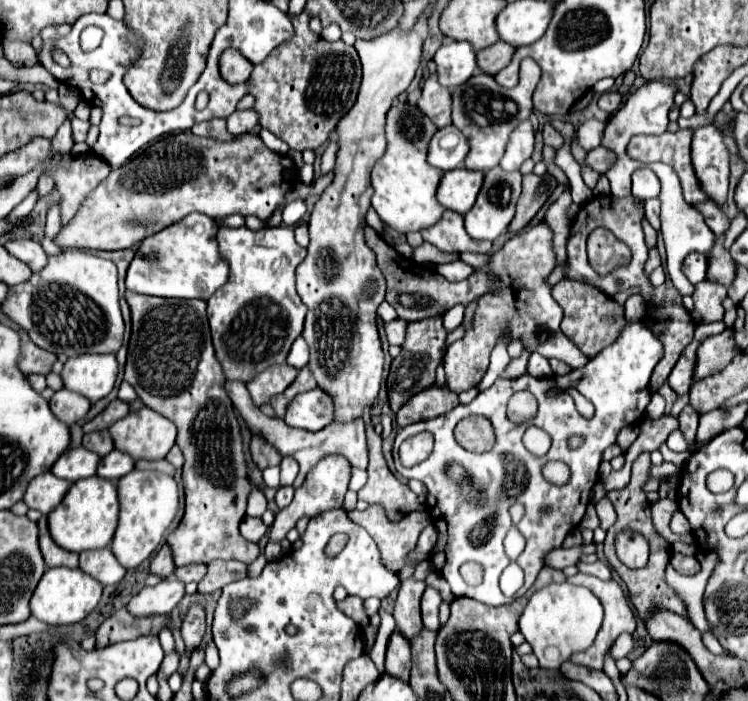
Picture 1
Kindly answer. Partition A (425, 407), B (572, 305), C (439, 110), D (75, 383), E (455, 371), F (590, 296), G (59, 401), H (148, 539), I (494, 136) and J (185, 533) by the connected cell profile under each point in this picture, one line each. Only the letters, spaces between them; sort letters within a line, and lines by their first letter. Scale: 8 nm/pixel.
A
B F
C
D
E
G
H
I
J

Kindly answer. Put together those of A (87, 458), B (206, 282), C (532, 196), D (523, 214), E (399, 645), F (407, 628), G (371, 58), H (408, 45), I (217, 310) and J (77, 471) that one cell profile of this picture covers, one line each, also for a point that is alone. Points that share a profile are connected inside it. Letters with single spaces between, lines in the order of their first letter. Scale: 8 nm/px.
A J
B
C D
E
F
G H
I

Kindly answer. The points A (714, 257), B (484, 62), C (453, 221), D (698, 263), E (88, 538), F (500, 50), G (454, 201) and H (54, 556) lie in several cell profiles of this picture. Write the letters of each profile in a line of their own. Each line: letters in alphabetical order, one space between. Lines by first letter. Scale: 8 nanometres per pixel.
A
B F
C
D
E
G
H

